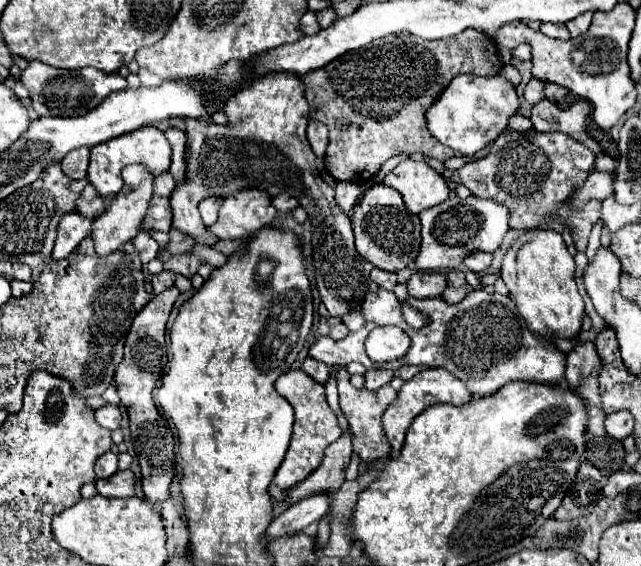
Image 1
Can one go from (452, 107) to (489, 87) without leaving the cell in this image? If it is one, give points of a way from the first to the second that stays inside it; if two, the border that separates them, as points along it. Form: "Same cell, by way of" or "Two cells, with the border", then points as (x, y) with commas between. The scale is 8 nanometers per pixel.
Same cell, by way of (470, 96)

